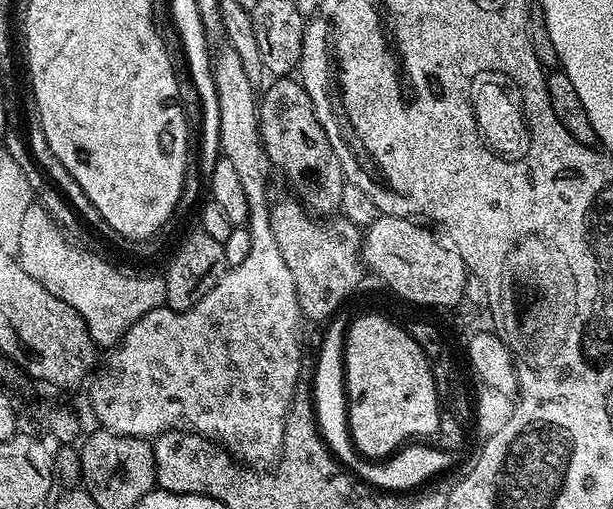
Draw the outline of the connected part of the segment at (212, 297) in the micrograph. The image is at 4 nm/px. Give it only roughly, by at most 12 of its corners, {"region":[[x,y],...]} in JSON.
{"region":[[214,73],[252,249],[89,376],[107,431],[282,458],[304,316],[248,73]]}

